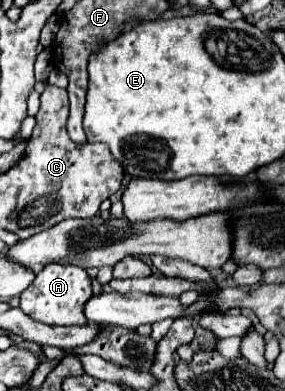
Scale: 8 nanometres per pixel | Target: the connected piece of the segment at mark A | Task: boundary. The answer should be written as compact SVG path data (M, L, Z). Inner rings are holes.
M46 265L42 269L34 283L20 295L20 309L28 317L42 321L46 325L62 325L62 327L72 327L72 325L86 325L84 317L84 303L92 297L92 285L90 277L84 269L74 267L74 265Z

